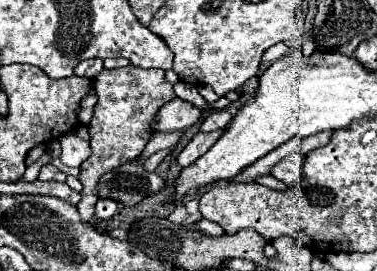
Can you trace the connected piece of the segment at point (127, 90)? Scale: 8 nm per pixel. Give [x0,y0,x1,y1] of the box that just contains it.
[77,65,173,223]

